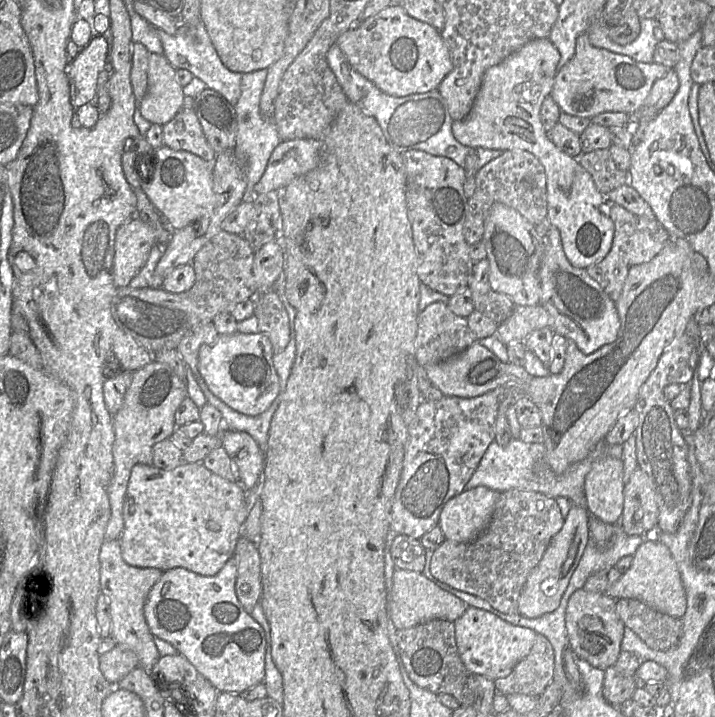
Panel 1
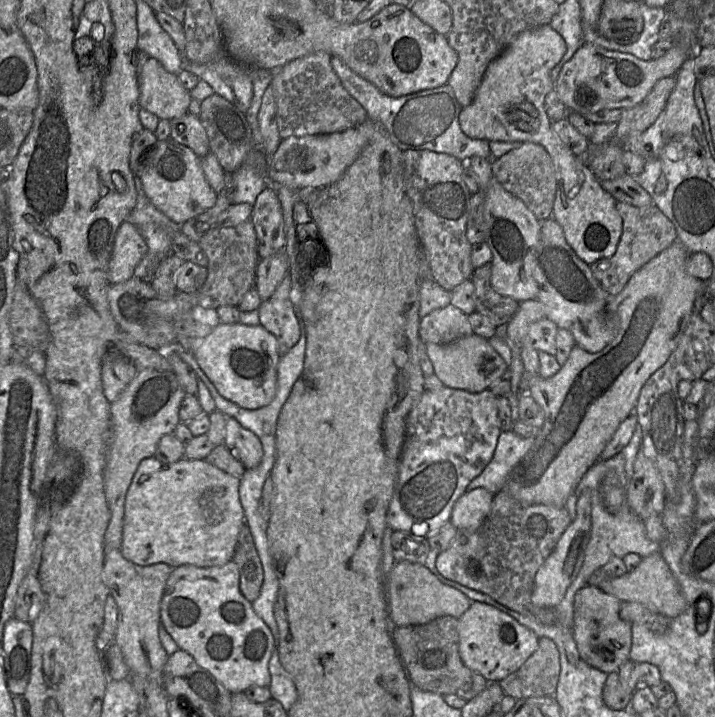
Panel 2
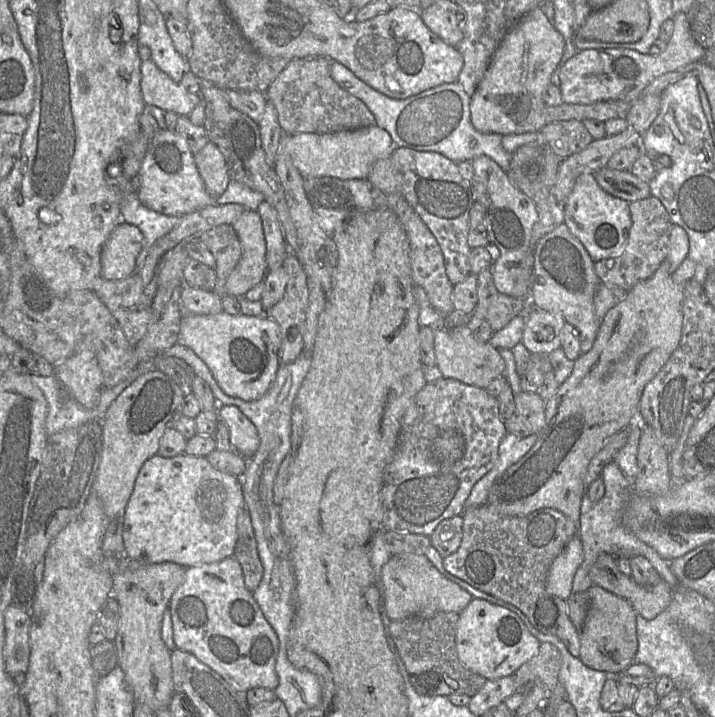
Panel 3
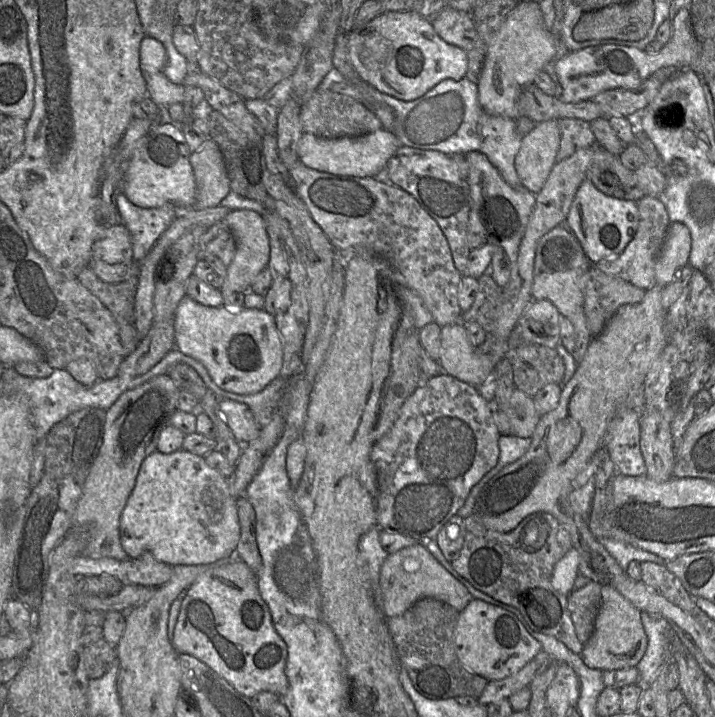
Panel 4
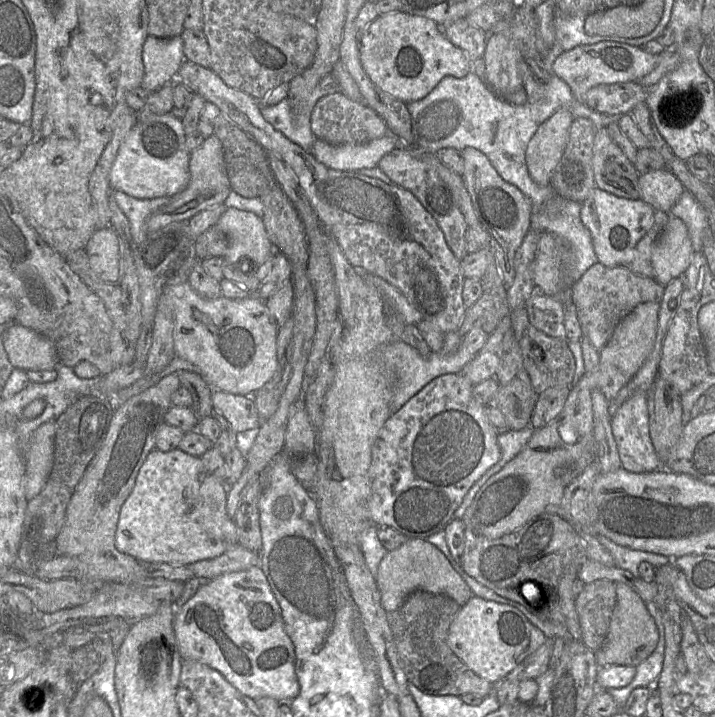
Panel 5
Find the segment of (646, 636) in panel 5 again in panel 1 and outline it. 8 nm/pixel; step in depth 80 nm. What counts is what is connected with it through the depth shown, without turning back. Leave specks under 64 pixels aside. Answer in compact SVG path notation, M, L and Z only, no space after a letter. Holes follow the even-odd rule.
M583 588L577 590L569 599L565 626L568 646L578 658L601 670L615 665L622 651L621 642L625 630L624 623L616 613L616 599Z

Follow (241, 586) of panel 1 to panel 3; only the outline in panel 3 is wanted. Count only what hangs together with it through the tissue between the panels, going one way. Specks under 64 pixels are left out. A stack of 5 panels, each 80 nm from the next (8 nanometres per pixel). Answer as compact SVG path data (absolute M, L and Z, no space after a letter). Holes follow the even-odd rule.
M245 507L239 512L237 519L237 541L233 557L241 565L246 588L253 593L262 579L263 566L258 555L250 515Z

